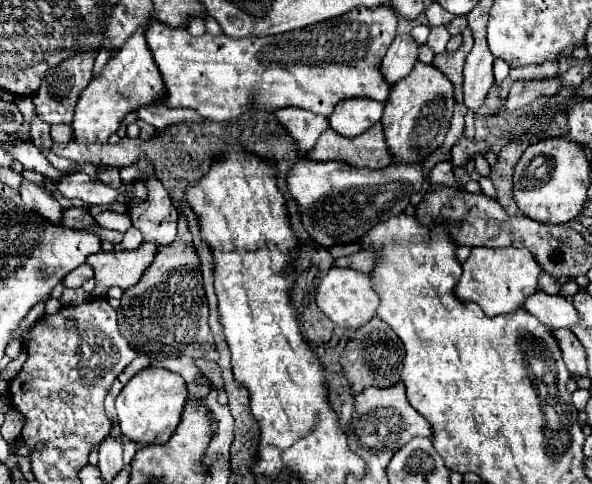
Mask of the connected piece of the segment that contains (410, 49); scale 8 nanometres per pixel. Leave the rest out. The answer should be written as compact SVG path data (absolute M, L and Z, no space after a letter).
M398 35L380 63L382 77L390 85L394 85L412 71L416 59L418 59L418 45L408 35Z

